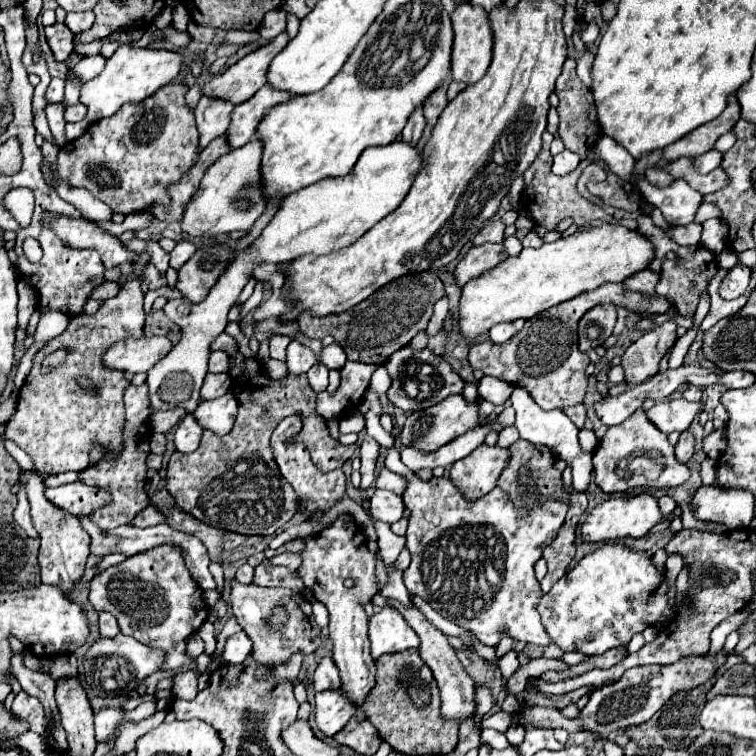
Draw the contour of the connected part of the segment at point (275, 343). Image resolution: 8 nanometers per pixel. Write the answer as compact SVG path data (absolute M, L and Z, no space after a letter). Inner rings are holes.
M274 335L270 339L270 357L278 359L278 361L286 361L286 347L290 343L290 337L282 337L282 335Z

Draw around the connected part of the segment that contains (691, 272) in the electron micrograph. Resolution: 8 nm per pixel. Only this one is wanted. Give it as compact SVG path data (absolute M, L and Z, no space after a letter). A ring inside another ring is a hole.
M698 245L680 247L680 249L676 249L676 255L678 255L678 261L664 261L662 273L660 273L662 279L656 285L656 293L664 295L666 299L672 299L674 307L682 315L694 315L700 293L708 287L708 281L716 275L716 269L718 269L716 257L710 251L706 251L704 247L698 247Z

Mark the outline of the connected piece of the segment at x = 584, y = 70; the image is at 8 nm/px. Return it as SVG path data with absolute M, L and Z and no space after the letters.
M584 51L578 59L578 77L590 87L590 67L594 61L594 53L592 51Z

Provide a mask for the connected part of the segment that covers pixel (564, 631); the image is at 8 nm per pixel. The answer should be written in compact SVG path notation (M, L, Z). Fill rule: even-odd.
M606 543L586 555L564 579L542 597L538 613L542 625L556 647L562 651L580 651L600 655L612 647L630 643L636 633L654 625L666 603L666 575L660 575L648 553L638 553L622 543Z

